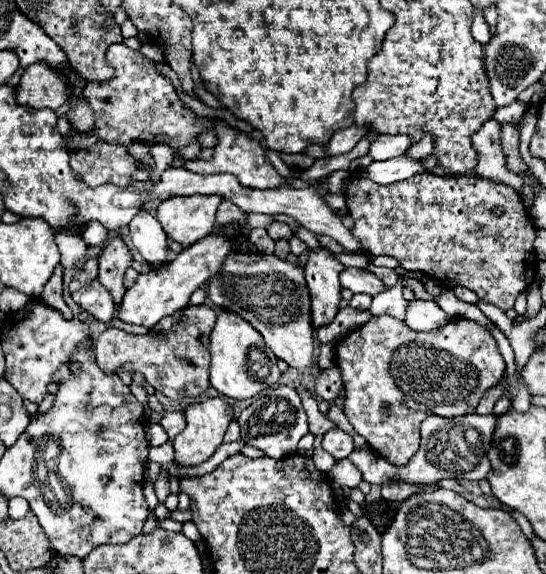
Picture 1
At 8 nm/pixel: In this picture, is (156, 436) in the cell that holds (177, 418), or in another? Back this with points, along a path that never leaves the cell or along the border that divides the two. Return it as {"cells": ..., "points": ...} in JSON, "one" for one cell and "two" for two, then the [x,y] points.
{"cells":"two","points":[[161,423],[163,430],[165,430],[165,432],[168,434],[169,444]]}

